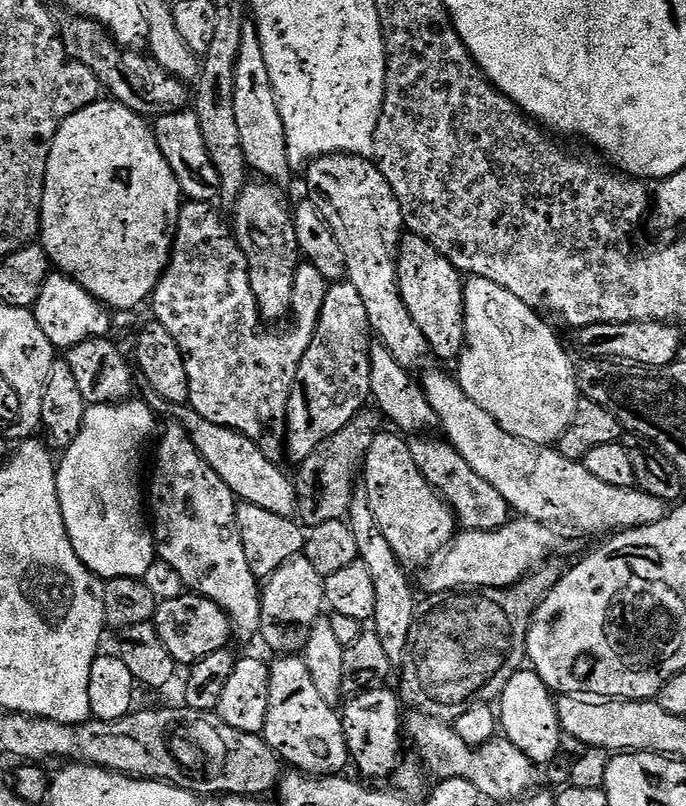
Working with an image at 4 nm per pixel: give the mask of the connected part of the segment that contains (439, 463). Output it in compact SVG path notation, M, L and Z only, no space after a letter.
M432 434L417 435L408 440L408 449L414 458L414 466L422 470L426 482L430 482L434 491L448 503L459 527L469 532L489 532L507 524L510 509L502 494L462 458L454 445L444 438L435 440L434 437L436 436Z

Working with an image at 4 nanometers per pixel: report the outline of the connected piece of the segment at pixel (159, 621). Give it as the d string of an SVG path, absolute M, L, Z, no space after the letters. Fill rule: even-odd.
M184 594L188 596L172 596L169 600L161 599L156 606L156 614L154 623L158 630L158 638L162 638L162 643L165 644L166 650L170 650L170 654L176 659L177 665L191 666L200 659L206 658L207 655L214 654L215 651L220 651L223 648L228 648L230 642L228 639L233 639L232 623L230 618L222 610L222 606L218 606L213 600L207 600L199 594Z

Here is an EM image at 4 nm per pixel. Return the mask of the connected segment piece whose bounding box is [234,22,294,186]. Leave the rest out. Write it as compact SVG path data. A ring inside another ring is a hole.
M252 22L244 28L242 50L238 50L238 66L234 68L234 115L249 169L265 181L286 185L294 175L292 163L288 161L286 130L278 110L274 86L270 82L270 70L266 70L266 54L262 54L260 35Z

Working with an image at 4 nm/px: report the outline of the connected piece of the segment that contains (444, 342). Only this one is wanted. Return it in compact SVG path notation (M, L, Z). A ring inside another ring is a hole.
M405 235L400 241L398 286L414 326L422 330L429 353L440 360L459 361L464 351L464 286L465 277L430 242L421 236Z

